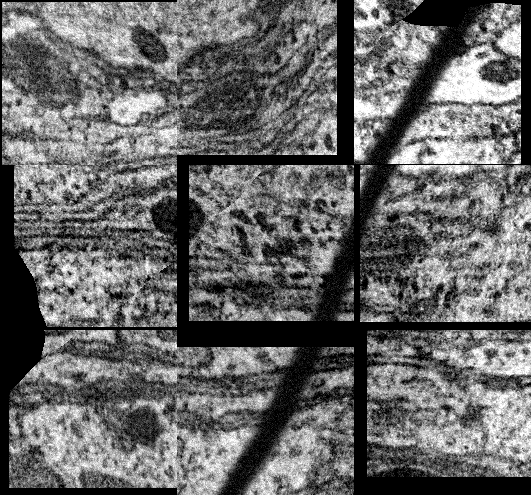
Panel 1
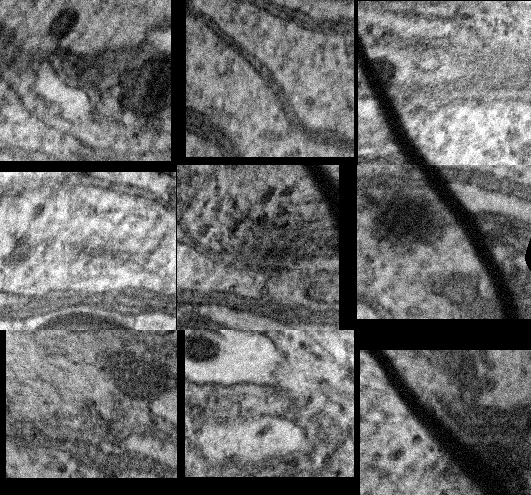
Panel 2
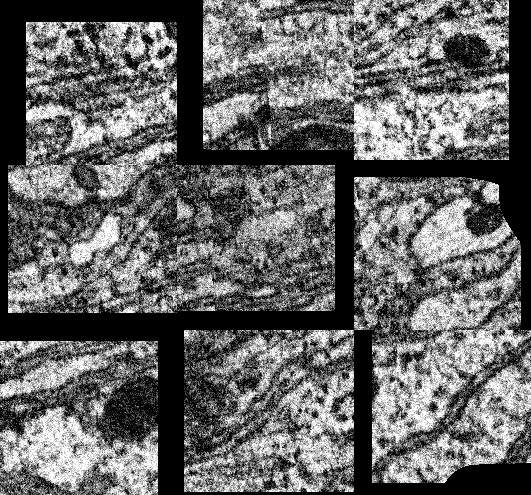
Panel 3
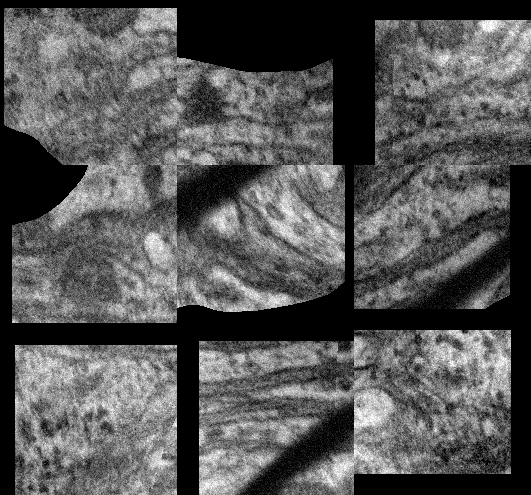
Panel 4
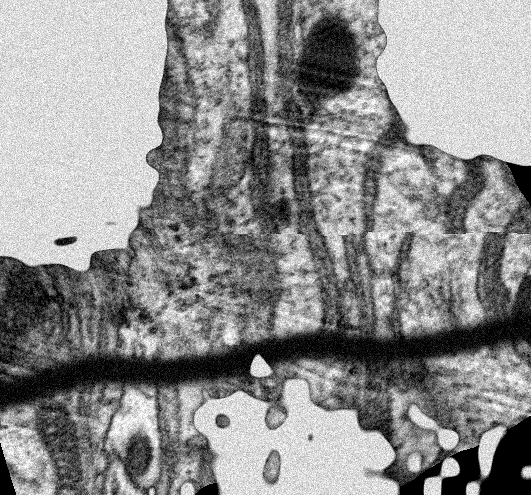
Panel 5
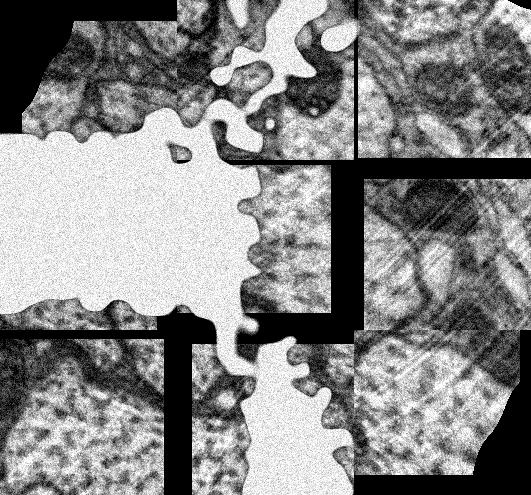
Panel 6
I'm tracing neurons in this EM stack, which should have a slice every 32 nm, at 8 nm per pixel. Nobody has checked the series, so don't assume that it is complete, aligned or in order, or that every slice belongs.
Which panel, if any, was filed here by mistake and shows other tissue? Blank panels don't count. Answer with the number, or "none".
6

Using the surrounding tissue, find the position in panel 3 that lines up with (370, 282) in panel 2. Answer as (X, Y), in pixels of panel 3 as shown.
(380, 442)

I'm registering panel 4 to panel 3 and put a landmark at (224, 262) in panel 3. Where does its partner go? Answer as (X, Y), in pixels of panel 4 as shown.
(123, 55)

